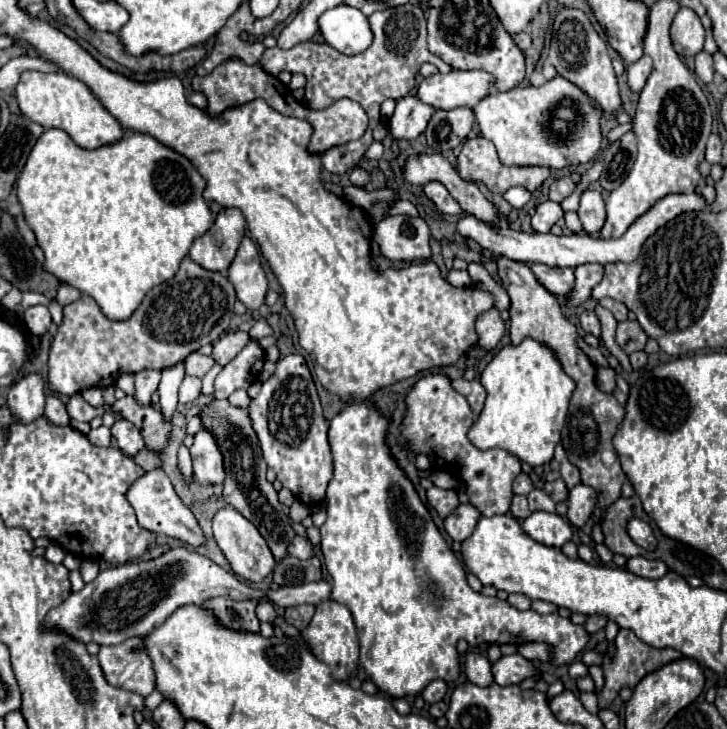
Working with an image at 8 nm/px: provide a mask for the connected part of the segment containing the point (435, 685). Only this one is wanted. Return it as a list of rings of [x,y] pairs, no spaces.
[[[434,680],[434,682],[430,682],[430,684],[424,688],[422,698],[424,698],[426,702],[434,704],[434,702],[440,702],[440,700],[444,698],[444,694],[446,694],[446,682],[444,682],[444,680]]]

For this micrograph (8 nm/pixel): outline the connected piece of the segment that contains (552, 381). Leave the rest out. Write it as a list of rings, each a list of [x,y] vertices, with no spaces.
[[[526,338],[520,346],[504,346],[484,368],[480,382],[488,398],[468,430],[468,440],[478,450],[502,448],[530,466],[550,462],[574,392],[574,382],[562,372],[558,358],[546,346]]]

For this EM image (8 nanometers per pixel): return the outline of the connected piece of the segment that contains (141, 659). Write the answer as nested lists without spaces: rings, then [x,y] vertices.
[[[142,638],[126,640],[126,644],[118,646],[100,646],[98,662],[108,684],[148,696],[154,690],[152,664],[144,648],[138,652],[132,648],[142,648]]]

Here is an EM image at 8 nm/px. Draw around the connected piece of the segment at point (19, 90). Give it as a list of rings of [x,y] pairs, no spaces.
[[[24,72],[16,86],[16,100],[22,114],[44,128],[64,130],[80,148],[96,150],[124,138],[124,128],[120,122],[104,108],[104,104],[92,94],[92,90],[74,76],[68,74],[42,74]]]

